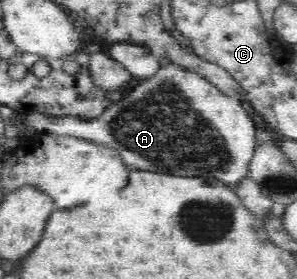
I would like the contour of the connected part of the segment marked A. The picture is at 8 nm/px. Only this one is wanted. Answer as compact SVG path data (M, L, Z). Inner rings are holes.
M164 64L159 71L136 84L129 95L108 106L98 118L83 121L78 117L49 117L39 112L18 112L18 123L36 129L37 133L66 135L86 139L95 146L105 146L116 151L121 161L135 170L167 173L181 177L216 179L235 190L239 181L249 179L249 165L259 147L255 123L241 106L239 99L226 96L216 85L200 75L191 73L178 65Z

